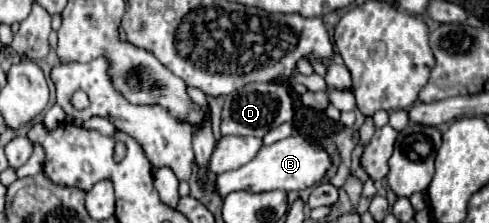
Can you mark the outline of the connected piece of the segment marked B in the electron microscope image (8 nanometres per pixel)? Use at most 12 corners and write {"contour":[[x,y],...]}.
{"contour":[[296,133],[218,175],[222,197],[246,189],[302,191],[330,155]]}

